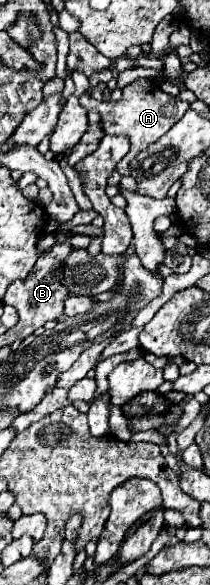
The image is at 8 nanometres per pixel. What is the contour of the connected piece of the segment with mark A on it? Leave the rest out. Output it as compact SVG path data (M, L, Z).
M138 79L138 81L130 83L130 85L126 85L124 91L122 91L122 99L116 101L116 103L96 101L90 95L82 95L80 97L80 105L86 111L96 109L100 113L100 119L102 119L102 125L104 125L104 133L108 133L108 135L128 135L130 137L132 147L130 147L128 155L116 167L122 175L128 175L130 173L130 161L134 161L136 155L140 151L144 151L148 145L158 141L174 123L178 123L182 119L182 115L190 107L188 103L180 101L178 97L166 95L160 89L160 85L156 81L150 81L150 79Z

